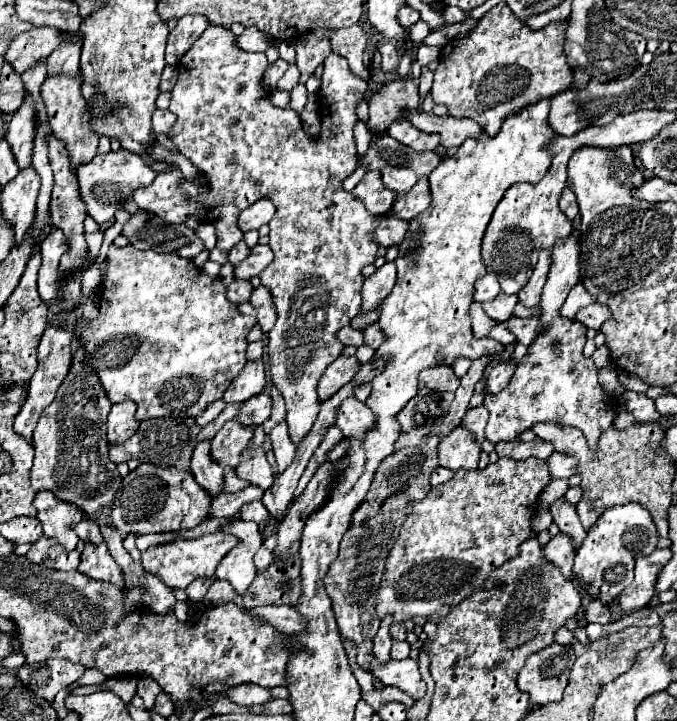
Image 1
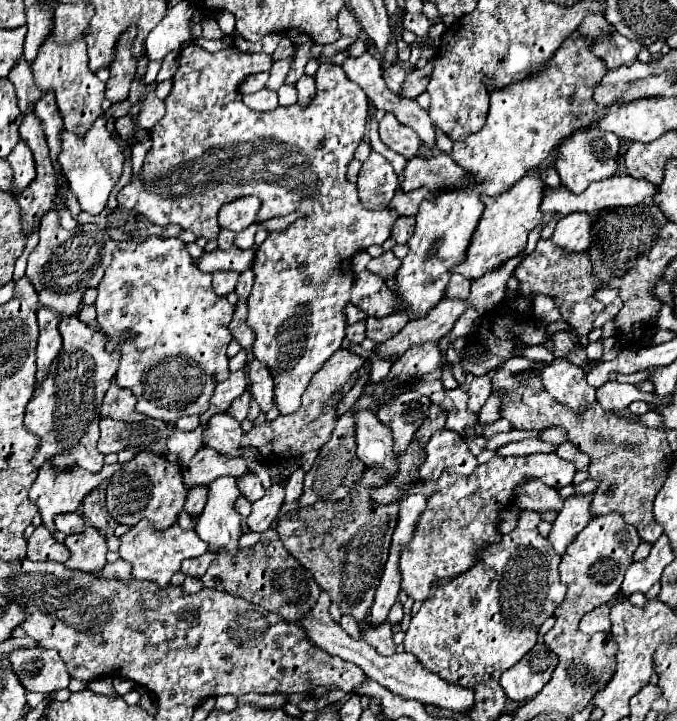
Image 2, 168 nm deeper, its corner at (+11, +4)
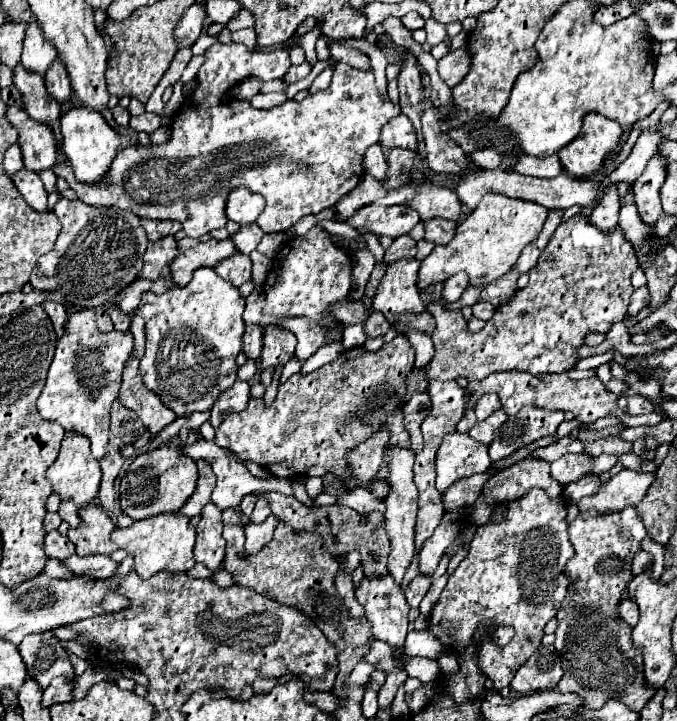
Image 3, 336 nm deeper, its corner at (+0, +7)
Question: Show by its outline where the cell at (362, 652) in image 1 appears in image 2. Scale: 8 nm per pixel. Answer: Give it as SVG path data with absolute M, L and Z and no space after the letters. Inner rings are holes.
M342 615L342 619L340 619L340 627L342 627L352 639L362 639L362 631L360 631L358 623L356 623L350 615Z

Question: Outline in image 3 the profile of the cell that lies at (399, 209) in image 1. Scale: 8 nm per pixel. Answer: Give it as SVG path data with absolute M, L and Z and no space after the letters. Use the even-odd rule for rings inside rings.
M427 184L427 188L421 188L419 192L413 192L413 188L399 188L391 190L383 200L383 204L407 204L413 210L421 214L421 220L431 218L445 218L457 222L461 216L461 202L457 194L449 188Z

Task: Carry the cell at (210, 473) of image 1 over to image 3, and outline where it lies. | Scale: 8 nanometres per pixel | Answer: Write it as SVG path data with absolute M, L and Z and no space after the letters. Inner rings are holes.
M211 502L203 508L201 520L197 524L197 544L195 544L195 560L203 562L209 570L219 568L225 558L225 540L221 536L223 522L219 508Z

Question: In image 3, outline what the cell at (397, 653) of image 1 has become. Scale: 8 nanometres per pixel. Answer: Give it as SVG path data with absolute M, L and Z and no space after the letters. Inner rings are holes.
M373 576L373 578L363 578L355 586L355 598L357 602L365 608L365 616L373 626L375 638L381 642L387 642L389 646L403 646L405 636L407 636L407 612L409 604L403 596L403 590L393 584L391 576Z

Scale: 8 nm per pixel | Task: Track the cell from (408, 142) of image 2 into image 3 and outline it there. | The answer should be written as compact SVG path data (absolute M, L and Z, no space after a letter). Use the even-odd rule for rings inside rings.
M399 114L395 120L391 120L385 128L381 128L379 144L385 148L411 148L417 150L417 136L411 120L407 116Z

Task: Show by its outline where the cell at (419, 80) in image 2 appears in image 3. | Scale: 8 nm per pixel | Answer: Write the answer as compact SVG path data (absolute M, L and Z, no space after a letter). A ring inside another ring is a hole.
M467 46L449 52L439 60L439 74L451 88L457 86L471 68L471 52Z

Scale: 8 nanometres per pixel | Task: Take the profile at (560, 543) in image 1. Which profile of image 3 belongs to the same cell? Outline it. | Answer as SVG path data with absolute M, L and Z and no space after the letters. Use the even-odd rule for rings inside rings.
M625 468L623 472L607 480L595 496L581 498L577 506L581 512L587 512L591 508L597 508L599 512L619 512L627 506L639 504L645 498L653 480L655 474L633 472Z

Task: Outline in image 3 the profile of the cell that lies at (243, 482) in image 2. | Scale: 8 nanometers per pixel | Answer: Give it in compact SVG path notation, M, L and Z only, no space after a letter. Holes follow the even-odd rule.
M257 500L255 510L253 510L253 514L249 516L249 522L251 522L251 524L263 524L269 514L271 514L271 510L269 510L267 500Z

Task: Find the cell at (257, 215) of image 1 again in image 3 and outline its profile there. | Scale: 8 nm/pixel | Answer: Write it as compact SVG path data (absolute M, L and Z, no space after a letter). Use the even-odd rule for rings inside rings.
M235 188L229 196L227 196L227 206L225 206L225 214L229 220L237 222L237 224L251 224L257 220L257 216L263 212L265 208L265 200L263 196L247 190L247 188Z

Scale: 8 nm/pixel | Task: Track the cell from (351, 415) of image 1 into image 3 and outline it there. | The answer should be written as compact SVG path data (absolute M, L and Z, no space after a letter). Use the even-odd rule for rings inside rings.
M387 448L385 454L391 460L391 476L389 476L391 492L385 498L385 504L387 504L385 526L387 526L387 536L389 536L389 542L391 542L387 570L393 576L395 584L401 586L405 570L411 564L413 554L415 554L415 518L417 518L417 488L413 484L415 454L411 450L405 450L405 448Z

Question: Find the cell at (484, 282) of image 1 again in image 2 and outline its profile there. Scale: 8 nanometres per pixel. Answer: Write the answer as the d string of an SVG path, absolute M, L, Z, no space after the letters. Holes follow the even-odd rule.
M452 275L450 283L448 283L448 297L466 299L470 295L470 283L472 283L472 279L466 279L464 275Z

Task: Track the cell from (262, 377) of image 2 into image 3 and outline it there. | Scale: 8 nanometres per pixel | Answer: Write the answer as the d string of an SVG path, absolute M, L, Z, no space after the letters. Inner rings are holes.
M265 328L261 368L277 368L295 354L295 336L283 328Z

